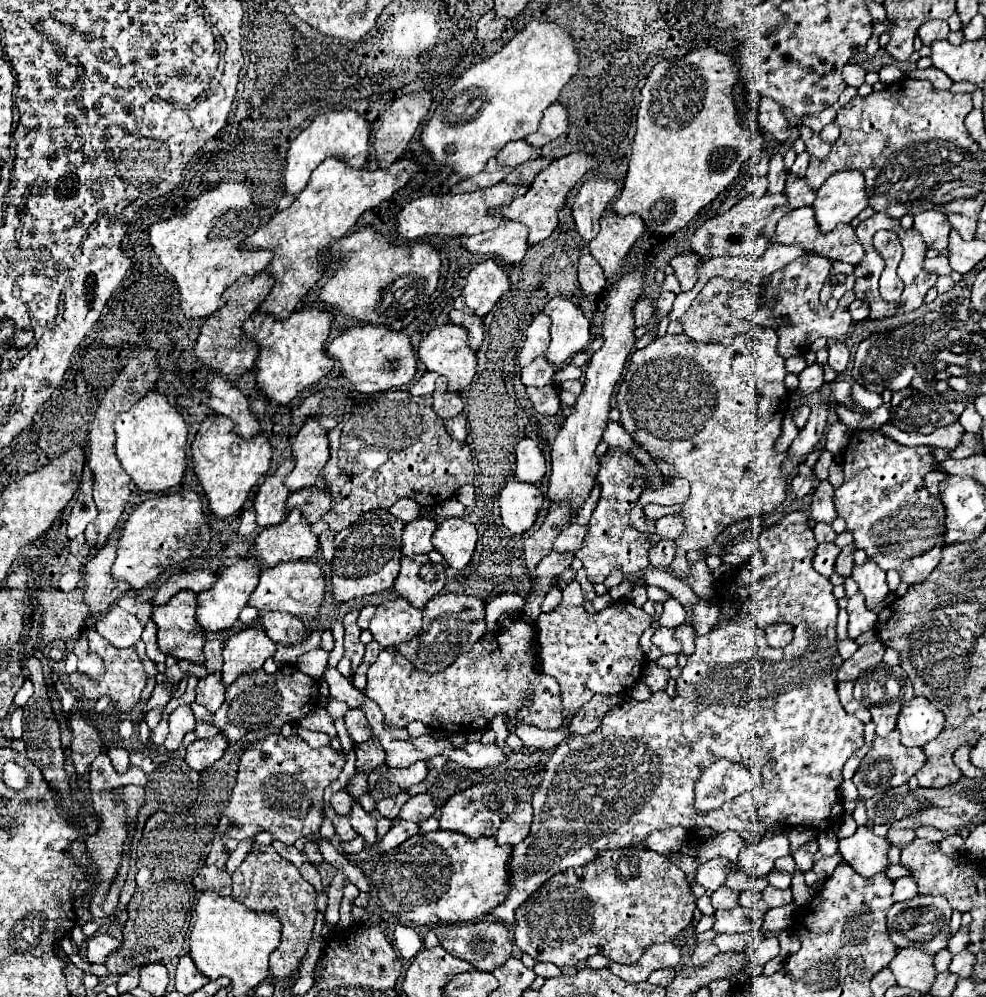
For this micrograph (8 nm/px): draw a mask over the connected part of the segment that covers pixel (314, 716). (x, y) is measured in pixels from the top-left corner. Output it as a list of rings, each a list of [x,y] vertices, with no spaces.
[[[315,709],[311,715],[307,715],[307,717],[299,723],[299,727],[311,729],[311,731],[323,731],[323,733],[327,733],[331,739],[337,737],[333,719],[331,719],[331,715],[329,715],[325,709]]]

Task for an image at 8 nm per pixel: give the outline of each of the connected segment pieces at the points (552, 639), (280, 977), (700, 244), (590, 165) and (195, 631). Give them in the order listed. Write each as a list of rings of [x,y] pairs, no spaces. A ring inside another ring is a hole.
[[[571,581],[563,589],[563,601],[553,613],[539,615],[537,639],[541,645],[543,673],[561,685],[565,719],[571,719],[595,693],[619,695],[637,683],[645,667],[639,637],[649,625],[651,617],[629,601],[615,601],[603,611],[591,613],[577,581]]]
[[[265,845],[265,847],[251,849],[247,859],[237,867],[237,871],[233,873],[233,893],[231,895],[237,901],[245,903],[249,909],[273,913],[281,921],[283,937],[281,937],[279,949],[271,955],[271,967],[269,969],[271,969],[271,975],[275,981],[287,981],[289,977],[293,977],[301,959],[307,953],[307,947],[311,943],[313,925],[315,925],[317,907],[315,907],[313,885],[309,885],[299,875],[297,867],[287,863],[273,849],[273,845]]]
[[[771,195],[753,197],[739,201],[727,213],[705,221],[691,239],[691,249],[705,257],[727,257],[727,255],[763,255],[771,245],[771,231],[775,231],[779,219],[787,215],[791,209],[787,207],[787,195]]]
[[[569,153],[567,157],[555,159],[547,167],[547,171],[541,171],[535,177],[531,189],[523,197],[517,197],[509,205],[499,207],[495,213],[501,213],[505,219],[511,219],[511,221],[525,223],[529,227],[529,243],[535,245],[535,243],[547,239],[557,229],[557,225],[559,225],[559,211],[563,209],[569,191],[583,179],[583,175],[587,171],[597,169],[597,165],[599,165],[597,159],[591,157],[591,155],[587,155],[587,153]]]
[[[179,591],[175,595],[175,599],[171,599],[167,605],[163,607],[155,607],[153,611],[153,621],[157,623],[159,629],[159,649],[165,655],[171,655],[175,659],[187,659],[193,663],[203,663],[205,655],[203,655],[203,645],[205,645],[205,631],[203,627],[199,627],[199,621],[195,621],[195,607],[197,607],[197,595],[193,591]]]

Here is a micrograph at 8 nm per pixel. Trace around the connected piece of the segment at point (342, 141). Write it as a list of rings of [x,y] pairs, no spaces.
[[[327,111],[323,115],[317,115],[313,123],[301,131],[287,153],[287,167],[285,167],[285,189],[291,195],[299,195],[305,185],[309,183],[309,177],[313,169],[319,167],[327,157],[337,157],[345,161],[351,167],[363,167],[369,157],[369,135],[371,135],[371,123],[357,111]]]

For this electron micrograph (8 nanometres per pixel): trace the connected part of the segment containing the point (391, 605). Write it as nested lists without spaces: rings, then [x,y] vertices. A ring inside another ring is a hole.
[[[399,597],[377,607],[369,631],[381,647],[393,647],[413,639],[421,627],[421,611]]]

